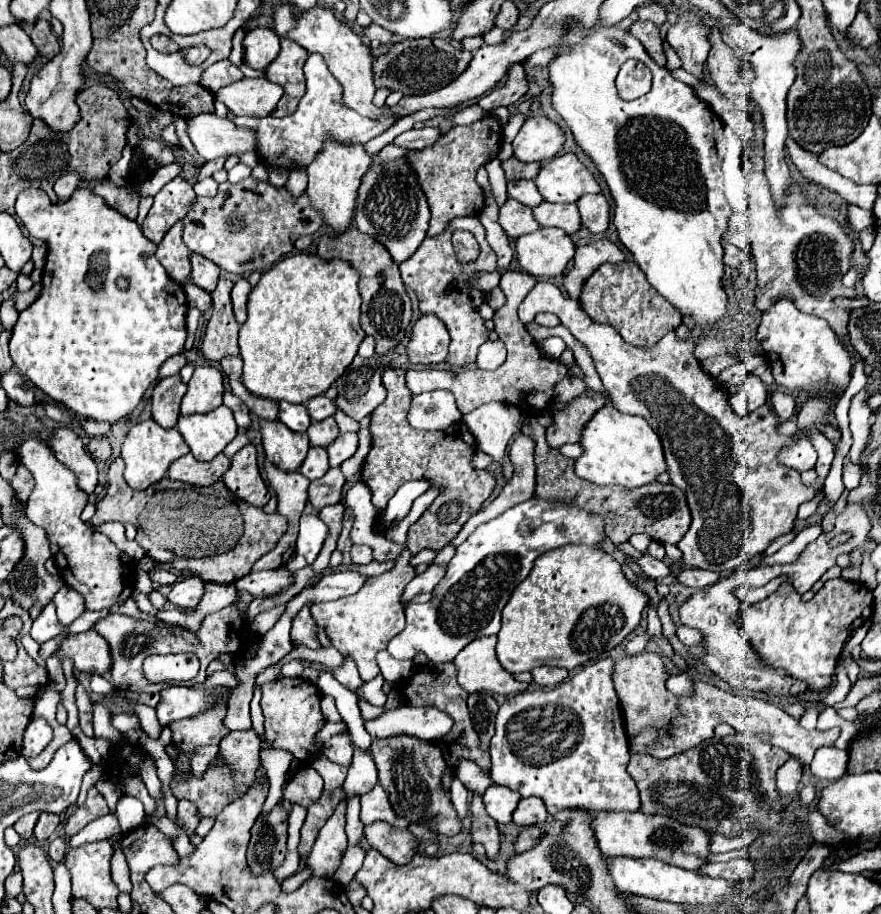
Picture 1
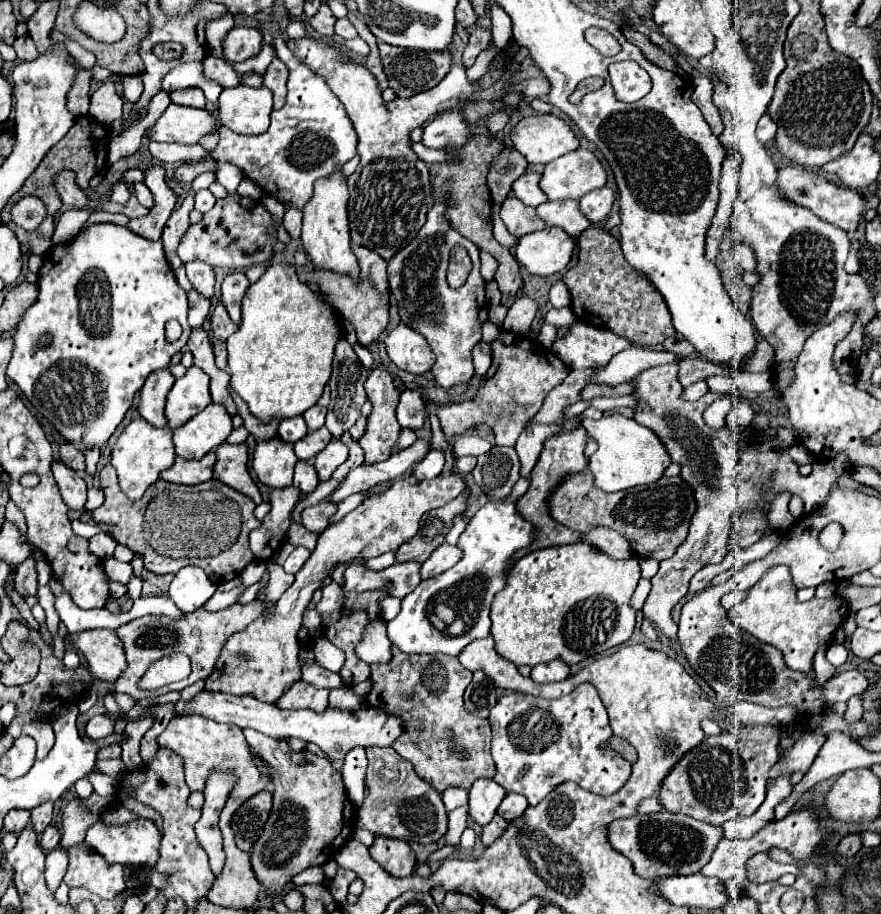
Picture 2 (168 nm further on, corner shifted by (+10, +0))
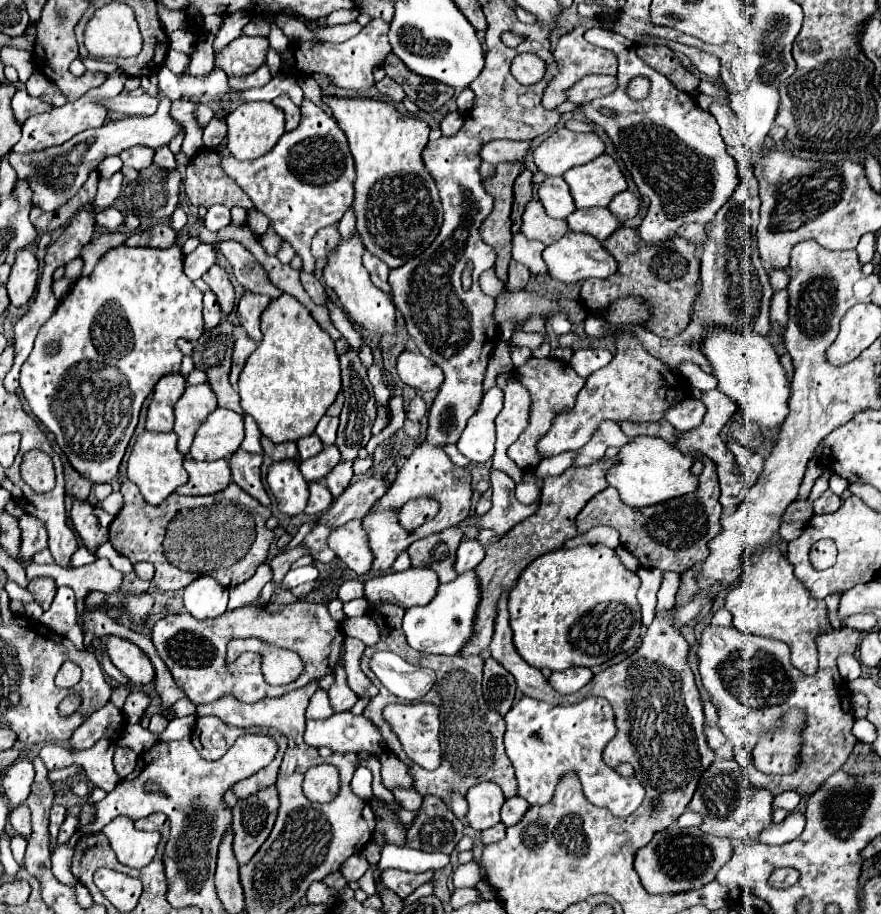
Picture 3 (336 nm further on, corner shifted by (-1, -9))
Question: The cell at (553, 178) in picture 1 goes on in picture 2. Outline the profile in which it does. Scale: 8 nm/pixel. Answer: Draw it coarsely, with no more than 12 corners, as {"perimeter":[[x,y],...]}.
{"perimeter":[[579,147],[545,165],[549,199],[581,199],[607,183],[599,159]]}

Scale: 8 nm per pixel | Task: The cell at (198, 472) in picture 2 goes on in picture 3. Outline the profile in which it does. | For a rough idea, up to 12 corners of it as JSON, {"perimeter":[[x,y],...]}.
{"perimeter":[[186,458],[190,478],[176,490],[186,496],[216,494],[230,484],[226,460]]}

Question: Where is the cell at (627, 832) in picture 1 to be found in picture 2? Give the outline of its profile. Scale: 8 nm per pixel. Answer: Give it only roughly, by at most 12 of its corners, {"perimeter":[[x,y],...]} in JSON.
{"perimeter":[[667,811],[617,819],[609,843],[639,877],[693,875],[723,827]]}

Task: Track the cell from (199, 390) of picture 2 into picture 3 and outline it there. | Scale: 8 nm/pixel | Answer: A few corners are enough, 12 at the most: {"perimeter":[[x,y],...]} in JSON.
{"perimeter":[[208,382],[186,386],[174,406],[178,450],[216,408]]}

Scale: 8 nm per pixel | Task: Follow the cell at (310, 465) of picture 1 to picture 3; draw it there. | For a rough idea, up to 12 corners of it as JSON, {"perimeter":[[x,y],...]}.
{"perimeter":[[322,480],[310,482],[306,514],[322,514],[332,494]]}

